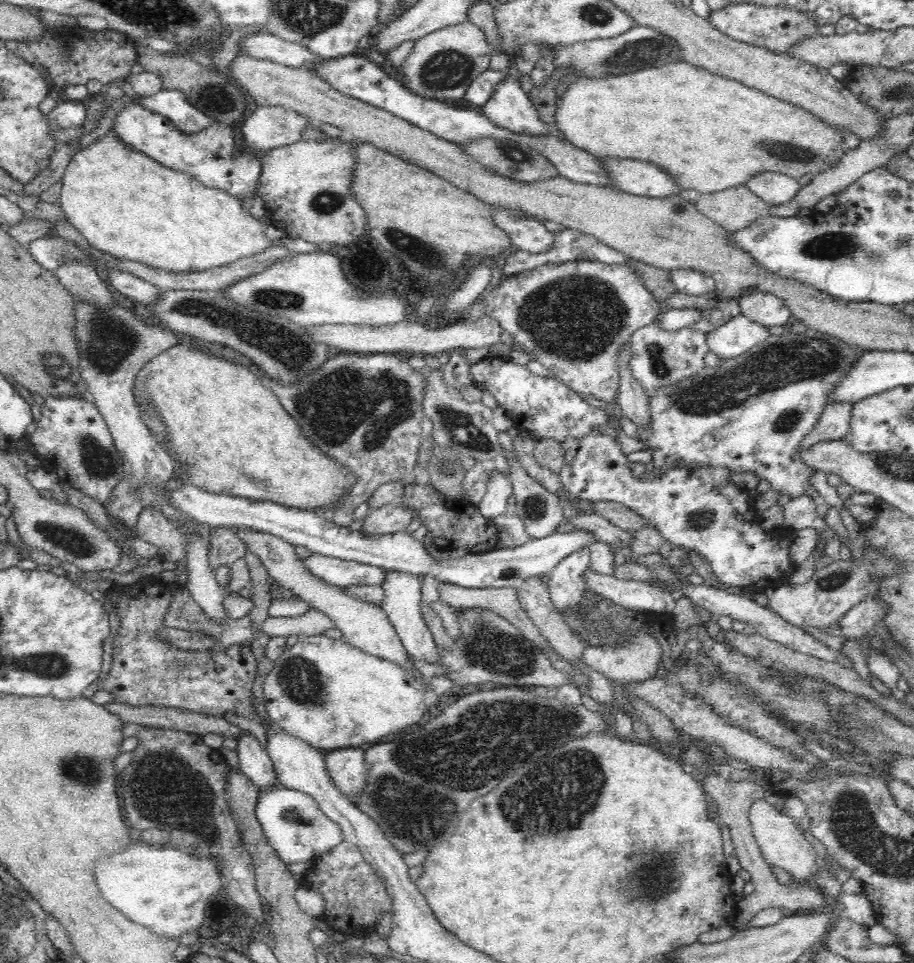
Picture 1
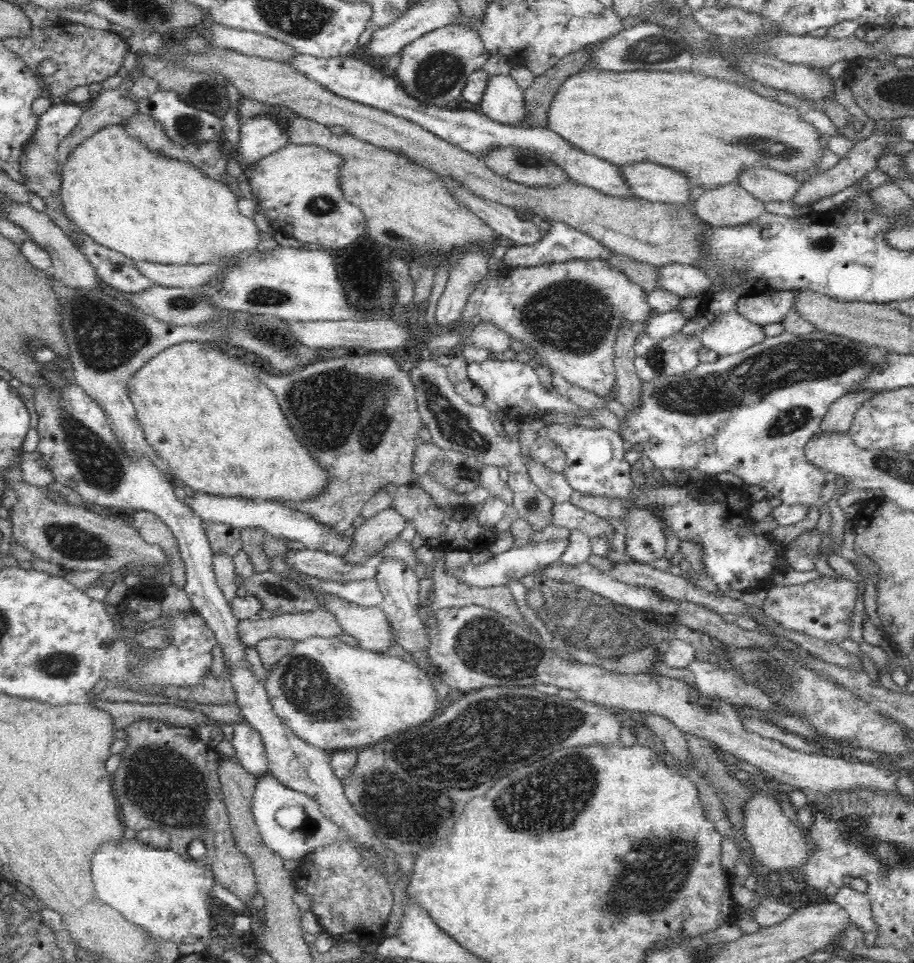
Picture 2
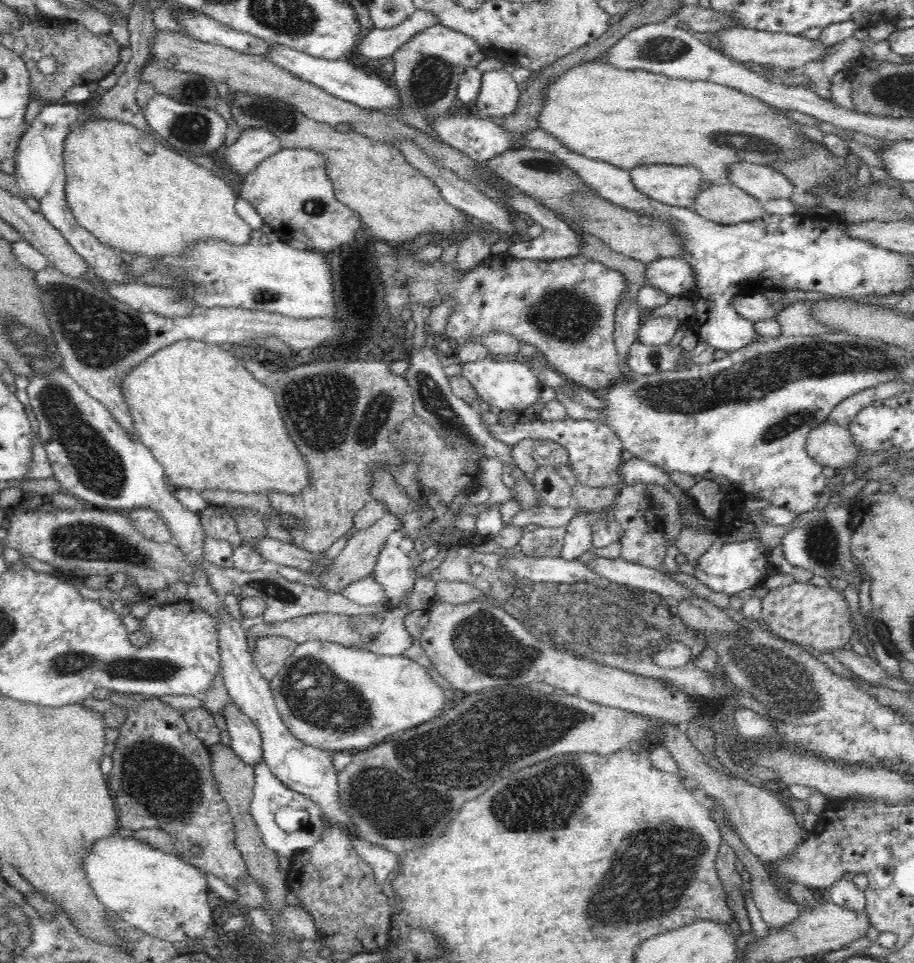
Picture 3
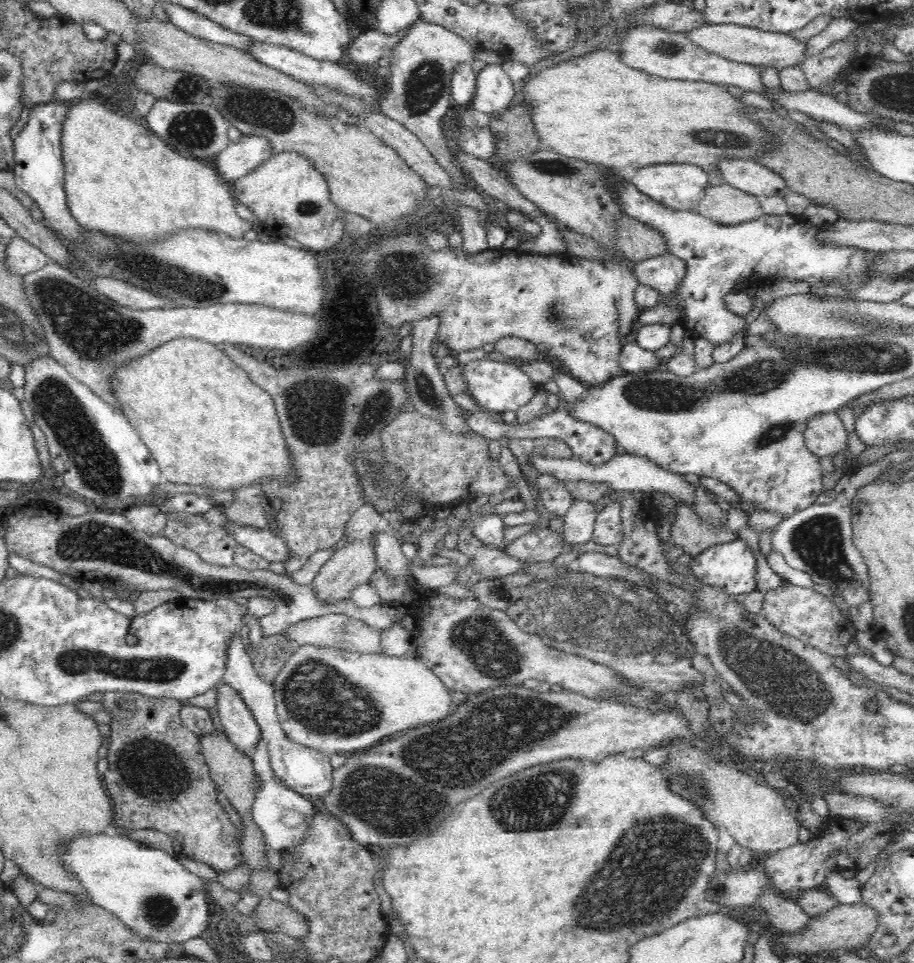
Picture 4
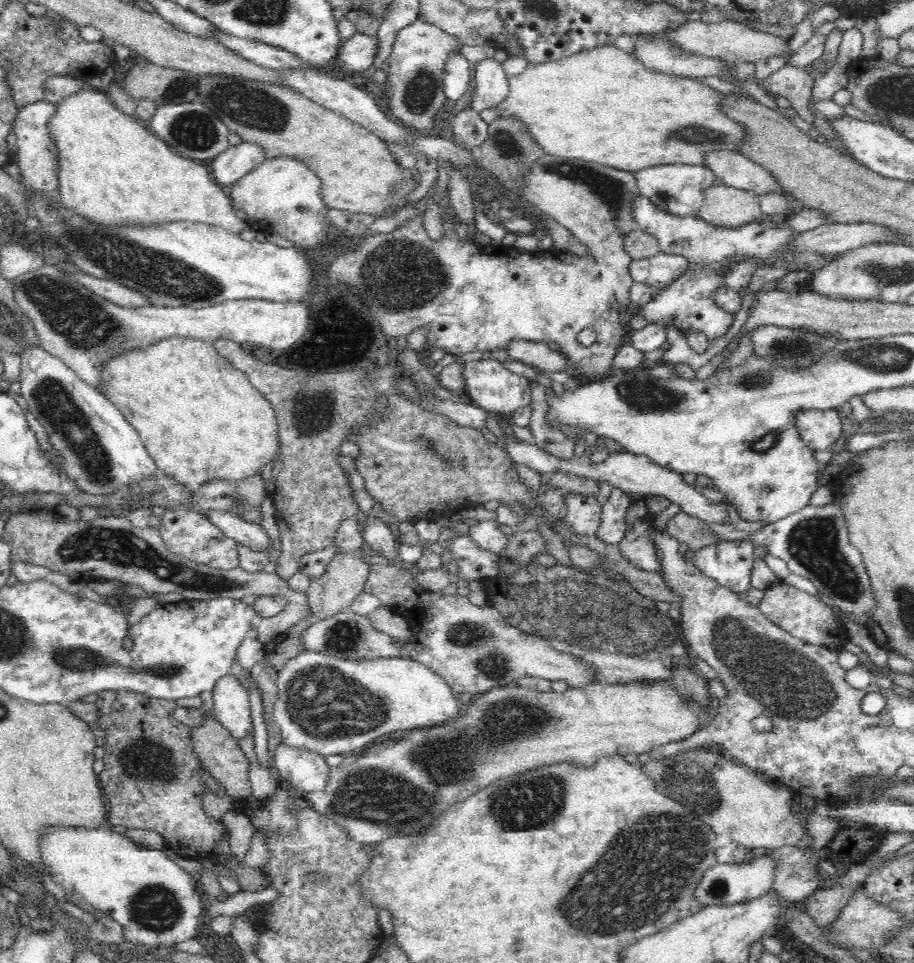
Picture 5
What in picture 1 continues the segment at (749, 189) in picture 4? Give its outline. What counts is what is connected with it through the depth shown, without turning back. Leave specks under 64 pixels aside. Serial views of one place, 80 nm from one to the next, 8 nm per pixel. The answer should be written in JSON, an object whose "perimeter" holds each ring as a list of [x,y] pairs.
{"perimeter":[[[772,172],[752,176],[745,185],[770,206],[790,202],[801,187],[797,179]]]}

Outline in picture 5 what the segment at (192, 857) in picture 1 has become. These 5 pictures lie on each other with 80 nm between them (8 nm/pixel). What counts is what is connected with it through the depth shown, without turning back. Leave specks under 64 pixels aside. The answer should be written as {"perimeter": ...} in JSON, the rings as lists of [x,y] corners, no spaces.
{"perimeter":[[[108,826],[105,828],[96,828],[96,830],[88,830],[87,828],[46,828],[44,834],[42,834],[42,838],[41,852],[43,852],[43,860],[45,860],[45,864],[49,868],[49,874],[51,874],[56,884],[60,885],[66,891],[74,890],[78,892],[93,908],[104,912],[107,916],[114,918],[119,924],[122,924],[124,927],[124,937],[128,941],[146,946],[161,945],[164,943],[171,946],[178,944],[178,942],[194,938],[198,934],[198,928],[202,926],[202,918],[205,917],[205,906],[204,902],[202,902],[203,892],[200,889],[200,883],[195,874],[188,874],[186,870],[183,870],[178,864],[172,862],[165,850],[144,848],[144,846],[132,841],[126,834],[123,835],[111,831]]]}

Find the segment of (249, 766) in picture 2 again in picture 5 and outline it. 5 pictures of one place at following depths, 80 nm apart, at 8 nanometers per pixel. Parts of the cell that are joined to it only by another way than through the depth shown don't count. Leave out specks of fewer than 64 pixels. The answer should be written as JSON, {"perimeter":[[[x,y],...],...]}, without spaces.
{"perimeter":[[[229,674],[213,690],[214,717],[238,741],[254,734],[249,694]]]}

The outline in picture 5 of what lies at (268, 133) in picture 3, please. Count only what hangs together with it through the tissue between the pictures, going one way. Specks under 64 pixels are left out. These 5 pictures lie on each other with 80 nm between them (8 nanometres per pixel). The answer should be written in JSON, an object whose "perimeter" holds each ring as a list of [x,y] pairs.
{"perimeter":[[[242,140],[241,144],[230,145],[222,154],[213,158],[212,177],[229,189],[239,178],[259,168],[266,159],[262,143]]]}

